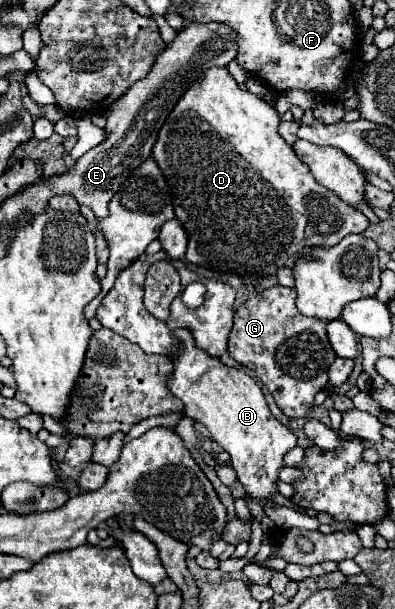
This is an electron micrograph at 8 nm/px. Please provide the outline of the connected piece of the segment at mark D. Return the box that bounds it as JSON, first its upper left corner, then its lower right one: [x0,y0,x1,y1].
[152,67,370,279]

